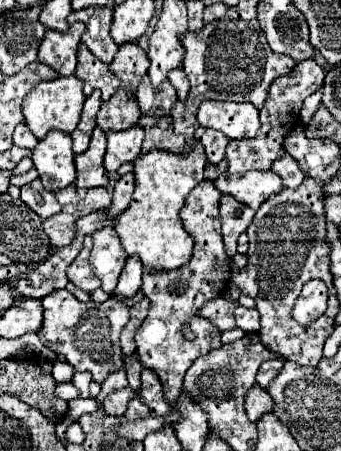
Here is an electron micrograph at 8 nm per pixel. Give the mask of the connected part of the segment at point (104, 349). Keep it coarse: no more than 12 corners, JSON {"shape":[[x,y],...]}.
{"shape":[[43,297],[41,343],[95,383],[123,367],[129,307]]}

